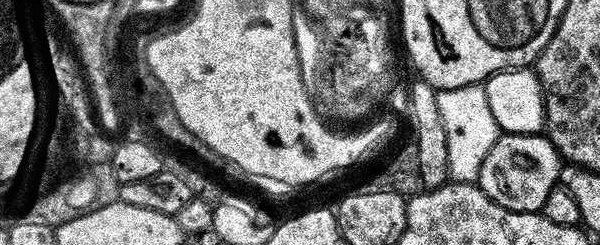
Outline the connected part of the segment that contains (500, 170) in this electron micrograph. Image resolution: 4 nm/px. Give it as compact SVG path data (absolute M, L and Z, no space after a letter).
M498 135L495 146L483 158L476 183L499 206L512 212L540 212L547 194L558 184L562 159L548 135L515 136Z

